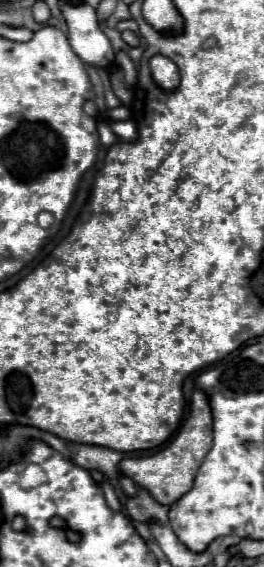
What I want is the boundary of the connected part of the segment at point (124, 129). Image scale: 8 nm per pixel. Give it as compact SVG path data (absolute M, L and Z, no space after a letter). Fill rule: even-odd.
M125 120L125 122L111 122L109 126L111 126L111 130L119 136L119 140L125 140L125 142L137 140L137 126L135 126L131 120Z

